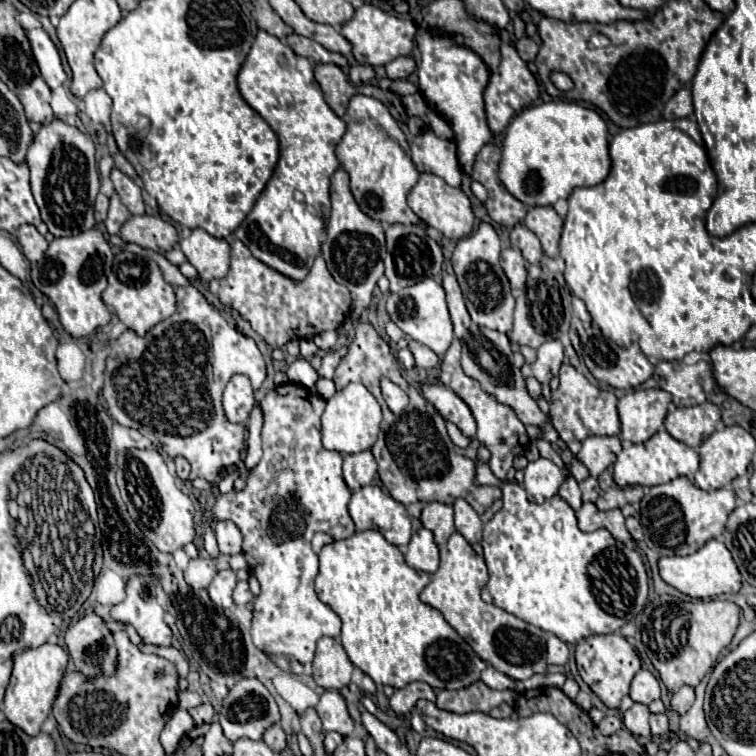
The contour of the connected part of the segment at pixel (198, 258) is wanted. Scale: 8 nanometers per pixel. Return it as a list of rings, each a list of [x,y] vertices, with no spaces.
[[[194,228],[192,234],[180,240],[180,248],[188,262],[198,270],[202,280],[224,278],[230,268],[230,244],[224,238],[214,238],[202,228]]]

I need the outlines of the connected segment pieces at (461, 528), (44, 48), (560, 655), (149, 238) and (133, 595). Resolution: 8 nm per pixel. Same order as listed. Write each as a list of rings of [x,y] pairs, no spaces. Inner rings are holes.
[[[456,500],[454,502],[454,520],[456,520],[456,530],[470,542],[476,544],[482,538],[482,520],[474,512],[474,508],[466,500]]]
[[[28,30],[28,38],[30,38],[34,58],[38,62],[38,68],[42,72],[42,78],[46,80],[46,84],[52,90],[62,86],[68,76],[66,76],[66,72],[62,68],[58,48],[50,40],[50,36],[44,30]]]
[[[556,636],[548,638],[548,664],[566,664],[568,662],[568,646]]]
[[[132,216],[120,230],[122,240],[134,242],[154,252],[168,252],[178,242],[178,232],[170,222],[156,216]]]
[[[134,574],[126,582],[126,598],[112,606],[110,616],[120,622],[128,622],[144,638],[146,644],[172,644],[172,630],[164,622],[164,608],[156,602],[154,588],[158,588],[158,578],[148,578],[148,574]]]

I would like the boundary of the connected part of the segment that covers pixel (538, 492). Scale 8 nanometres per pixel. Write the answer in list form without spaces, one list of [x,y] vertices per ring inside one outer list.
[[[538,458],[534,462],[528,462],[524,470],[524,488],[528,492],[528,498],[536,504],[542,504],[544,500],[558,494],[558,488],[564,480],[562,470],[546,458]]]

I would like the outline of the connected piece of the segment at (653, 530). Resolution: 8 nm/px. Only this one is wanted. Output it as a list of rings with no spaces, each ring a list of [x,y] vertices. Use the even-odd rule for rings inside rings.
[[[680,476],[668,484],[646,488],[640,502],[640,522],[648,538],[658,546],[660,556],[688,556],[702,548],[708,540],[718,538],[724,532],[728,514],[736,508],[736,494],[728,488],[704,492],[694,486],[686,476]]]

